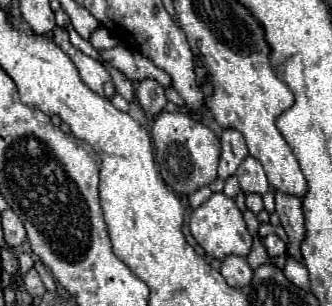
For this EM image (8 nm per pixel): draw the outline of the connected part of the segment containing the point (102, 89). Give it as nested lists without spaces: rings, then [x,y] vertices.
[[[56,27],[54,33],[52,33],[52,41],[72,59],[72,63],[76,65],[82,81],[98,95],[102,97],[112,97],[116,93],[114,89],[114,83],[110,79],[110,73],[102,67],[102,63],[90,59],[88,55],[84,55],[80,49],[76,49],[70,39],[68,39],[68,31],[66,29],[60,29]]]

